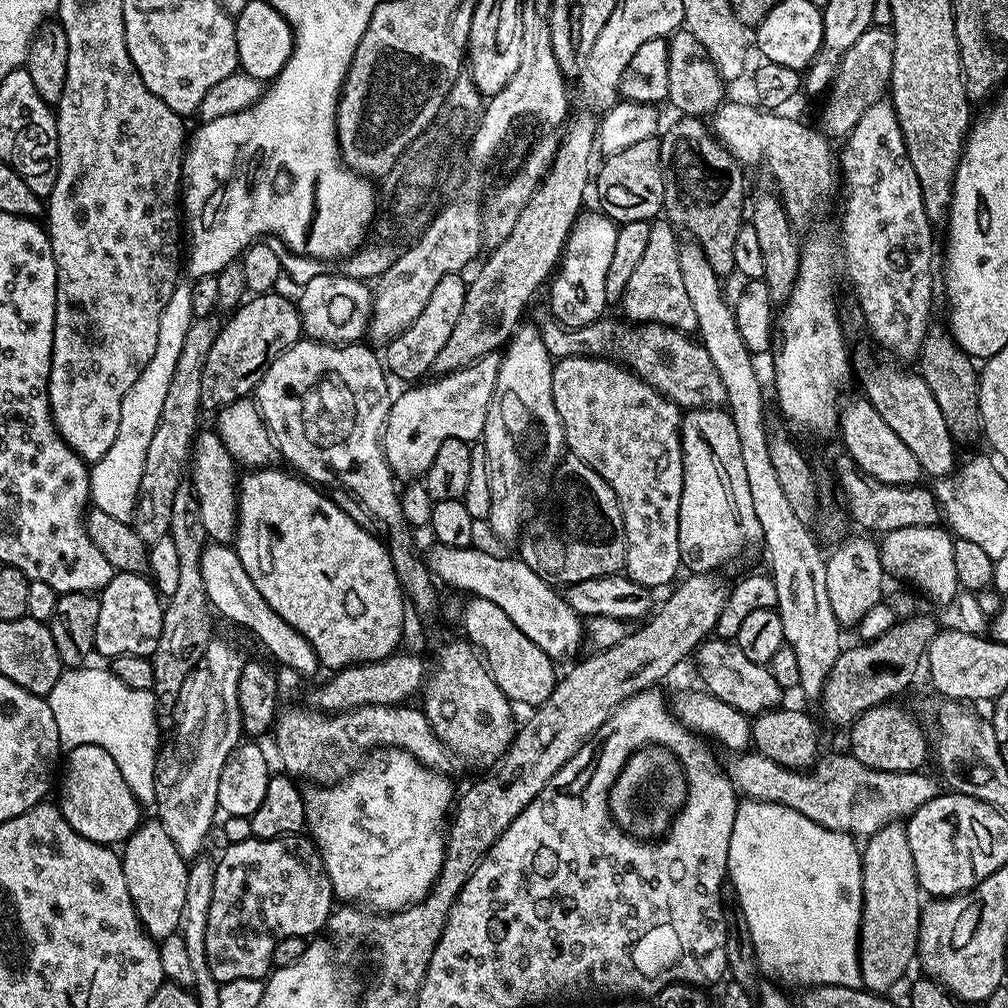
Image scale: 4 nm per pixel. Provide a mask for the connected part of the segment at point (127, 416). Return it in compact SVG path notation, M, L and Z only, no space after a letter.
M180 282L174 294L170 294L170 302L166 302L166 310L162 310L162 319L158 322L158 346L154 346L154 358L146 362L146 370L138 374L138 382L134 382L134 386L126 390L126 398L122 398L118 438L114 438L114 446L110 446L110 450L106 450L106 454L102 454L102 458L91 465L88 478L92 487L91 503L113 518L131 521L136 511L142 472L146 466L146 450L154 438L154 430L158 430L162 402L166 398L166 390L170 390L170 380L174 378L174 366L182 355L182 345L186 343L186 330L190 330L194 319L190 306L191 293L191 283Z

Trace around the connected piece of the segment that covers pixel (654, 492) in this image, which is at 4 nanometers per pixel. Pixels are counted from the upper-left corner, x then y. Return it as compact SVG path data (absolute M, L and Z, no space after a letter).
M598 356L557 359L552 369L552 389L567 451L597 472L612 487L620 503L628 543L623 571L628 579L649 590L671 585L677 579L676 571L682 568L678 550L678 510L684 485L684 451L680 441L682 409L628 368Z

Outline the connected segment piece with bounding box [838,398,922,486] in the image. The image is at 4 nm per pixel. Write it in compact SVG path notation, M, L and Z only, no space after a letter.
M867 398L859 399L852 400L849 404L847 401L840 409L838 436L839 439L844 439L844 448L848 451L845 452L847 459L851 460L864 475L878 478L878 482L883 484L915 485L919 481L916 479L921 479L922 476L918 458L914 458L906 442L902 442L902 438L898 438L898 434L894 434L894 430L886 426L882 414L874 410L874 406Z

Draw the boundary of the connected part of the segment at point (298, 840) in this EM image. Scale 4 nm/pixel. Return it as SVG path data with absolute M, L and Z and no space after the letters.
M307 835L273 840L247 839L234 841L216 860L214 898L210 902L210 918L206 926L206 958L220 985L234 982L237 978L264 980L272 968L274 946L278 946L281 938L312 938L323 933L334 911L332 883L326 874L326 866L320 851Z

